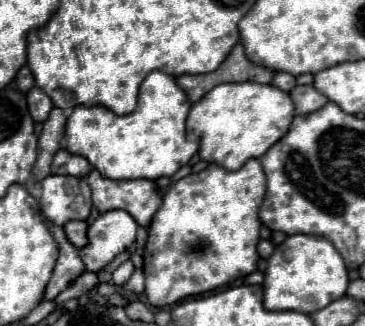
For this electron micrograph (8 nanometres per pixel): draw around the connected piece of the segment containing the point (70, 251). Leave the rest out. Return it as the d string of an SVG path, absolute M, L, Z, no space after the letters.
M43 216L47 228L59 242L59 260L55 264L53 276L49 280L49 286L45 290L45 300L55 300L59 292L63 292L79 274L85 272L85 266L79 258L79 250L65 238L65 232L61 226L55 226L47 216Z

